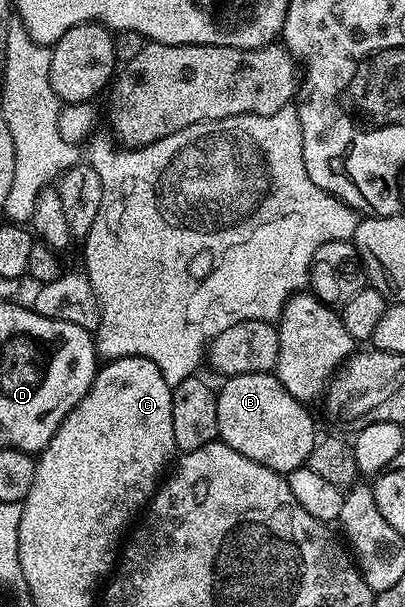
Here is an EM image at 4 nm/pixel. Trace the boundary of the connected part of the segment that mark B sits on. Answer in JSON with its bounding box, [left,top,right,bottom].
[217,372,319,474]

